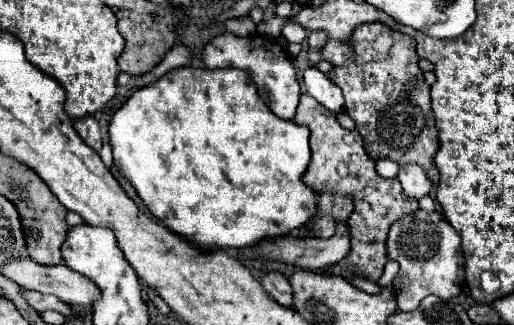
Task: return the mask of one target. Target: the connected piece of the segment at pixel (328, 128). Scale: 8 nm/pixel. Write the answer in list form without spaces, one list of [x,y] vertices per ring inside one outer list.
[[[307,93],[301,95],[293,121],[299,125],[307,125],[311,131],[311,163],[303,181],[315,193],[327,193],[327,191],[345,193],[345,195],[353,195],[355,201],[355,211],[349,217],[351,253],[329,273],[341,275],[345,279],[359,275],[369,281],[379,281],[379,277],[383,275],[383,267],[387,263],[387,253],[385,253],[387,231],[395,219],[419,209],[417,199],[407,199],[397,179],[379,177],[375,171],[375,161],[369,159],[369,155],[365,153],[359,131],[347,131],[345,127],[341,127],[337,115],[327,111],[311,95]]]

